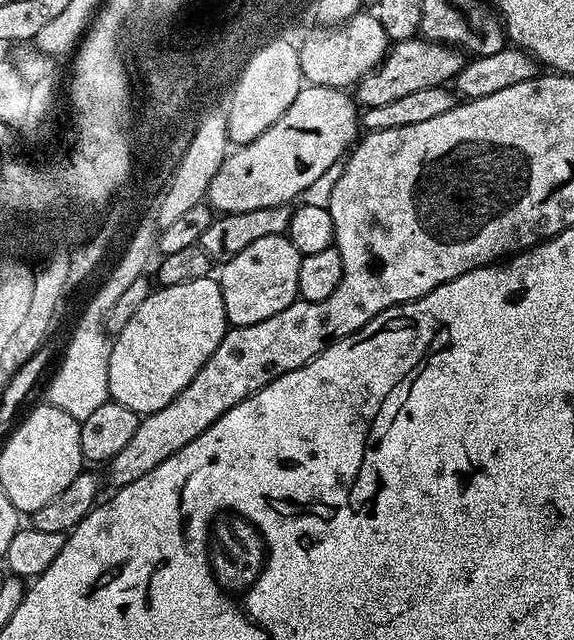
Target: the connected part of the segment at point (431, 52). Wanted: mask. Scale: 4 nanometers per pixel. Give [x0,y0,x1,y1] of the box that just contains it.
[355,37,467,108]

